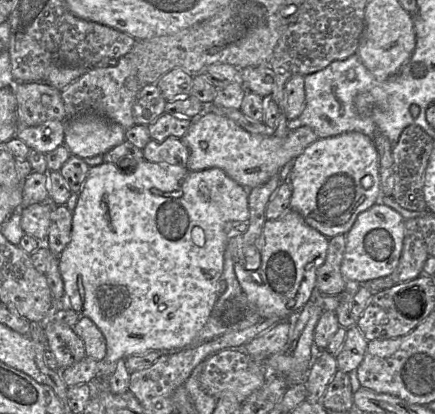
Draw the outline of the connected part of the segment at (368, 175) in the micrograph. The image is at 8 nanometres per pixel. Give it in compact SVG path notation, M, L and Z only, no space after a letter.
M357 131L318 138L295 159L288 181L292 186L290 208L300 213L308 225L329 239L346 235L358 215L381 198L379 154L375 143Z

